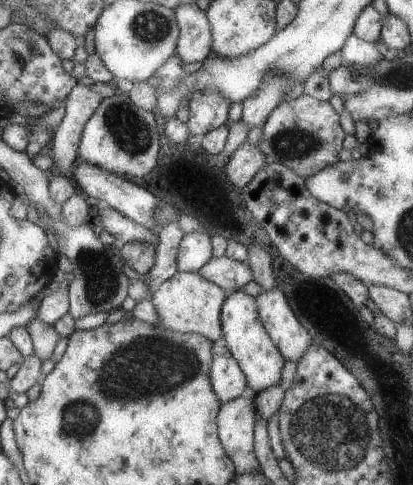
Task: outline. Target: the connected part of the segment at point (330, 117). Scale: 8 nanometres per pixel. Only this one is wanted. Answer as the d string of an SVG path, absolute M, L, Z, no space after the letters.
M302 94L292 100L282 101L265 120L262 132L262 139L256 144L266 156L267 162L283 164L305 179L339 161L338 153L342 150L342 142L347 136L340 125L337 102L319 101L307 94Z

